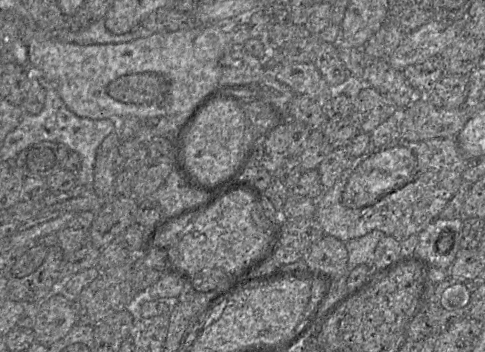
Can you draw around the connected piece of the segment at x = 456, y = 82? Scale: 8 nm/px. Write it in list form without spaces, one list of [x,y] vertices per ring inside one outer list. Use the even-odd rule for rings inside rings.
[[[443,75],[424,95],[442,108],[463,107],[469,91],[469,75]]]

